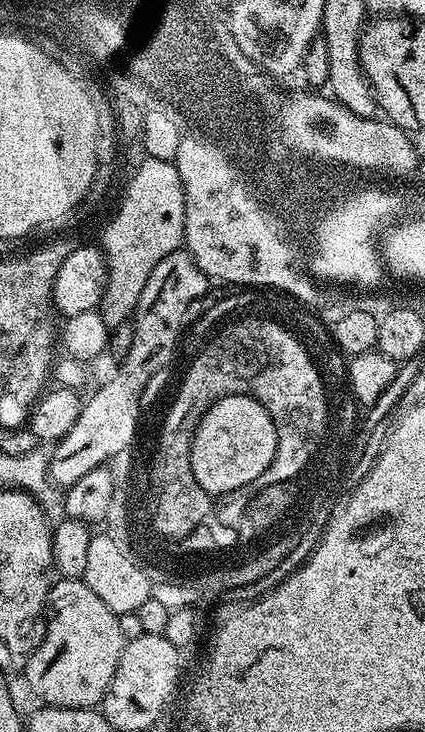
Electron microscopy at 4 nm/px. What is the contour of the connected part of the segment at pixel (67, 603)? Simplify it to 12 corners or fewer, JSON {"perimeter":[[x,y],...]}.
{"perimeter":[[57,579],[44,639],[27,657],[33,694],[96,708],[126,643],[116,613]]}

